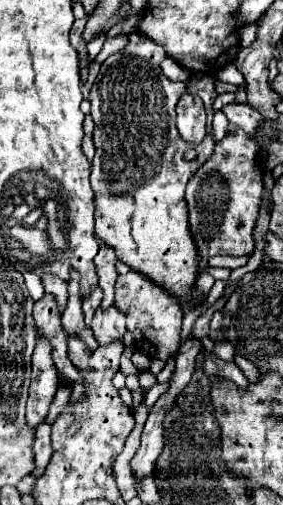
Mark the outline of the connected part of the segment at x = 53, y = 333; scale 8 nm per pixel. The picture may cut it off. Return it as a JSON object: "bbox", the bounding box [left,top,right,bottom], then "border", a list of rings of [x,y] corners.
{"bbox":[33,293,82,382],"border":[[[45,293],[43,299],[39,299],[35,303],[33,313],[35,313],[37,331],[47,335],[53,343],[53,361],[59,369],[59,374],[66,376],[73,382],[82,382],[81,371],[72,366],[69,357],[67,357],[67,339],[69,339],[69,335],[61,325],[61,311],[59,311],[57,299],[51,293]]]}

